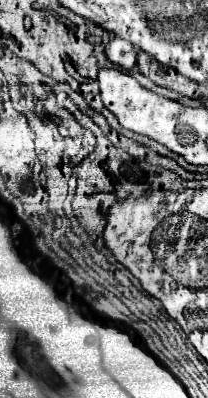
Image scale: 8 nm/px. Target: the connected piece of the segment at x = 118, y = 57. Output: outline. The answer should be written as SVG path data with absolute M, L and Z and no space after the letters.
M114 37L106 45L106 55L114 65L120 65L126 71L136 69L136 47L132 43L128 43L126 39Z

